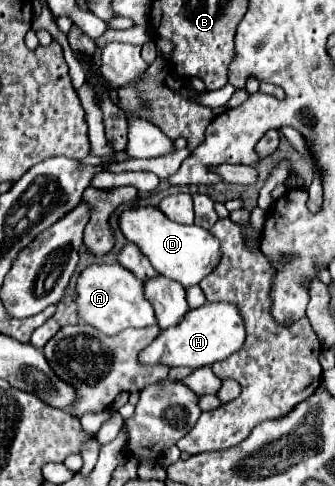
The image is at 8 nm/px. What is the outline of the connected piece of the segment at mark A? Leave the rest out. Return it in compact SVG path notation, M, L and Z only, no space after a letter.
M93 264L77 280L79 318L85 324L101 328L103 334L119 334L125 328L147 328L157 322L151 302L145 298L143 282L127 268L115 264Z

